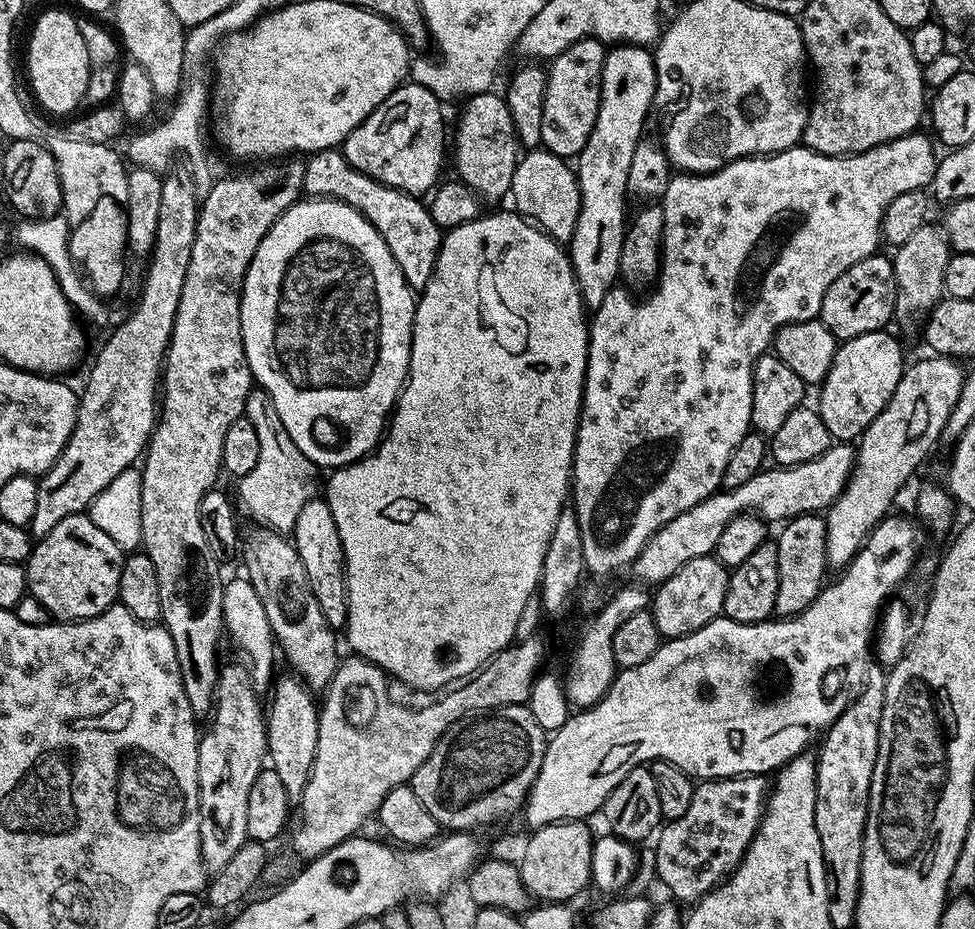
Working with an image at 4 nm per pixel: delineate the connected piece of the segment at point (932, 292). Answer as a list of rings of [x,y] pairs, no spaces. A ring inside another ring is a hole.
[[[931,223],[923,224],[907,242],[902,242],[895,249],[896,256],[891,257],[894,278],[896,279],[896,314],[904,328],[919,329],[935,304],[944,296],[944,278],[946,262],[950,255],[947,236],[939,227],[932,228]]]

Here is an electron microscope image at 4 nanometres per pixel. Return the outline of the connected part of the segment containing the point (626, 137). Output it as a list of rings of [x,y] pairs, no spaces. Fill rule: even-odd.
[[[617,44],[609,47],[604,53],[602,62],[602,86],[600,87],[600,105],[598,118],[594,122],[594,130],[590,130],[590,138],[586,146],[582,146],[579,156],[574,160],[576,181],[580,187],[580,209],[578,210],[578,226],[574,226],[571,244],[566,251],[572,261],[572,269],[578,282],[580,297],[584,299],[585,309],[595,310],[602,306],[602,298],[617,287],[620,275],[620,259],[622,258],[622,242],[624,230],[630,219],[630,197],[628,194],[628,175],[630,161],[634,159],[634,146],[645,135],[644,119],[649,119],[656,102],[656,57],[647,47],[635,44]]]

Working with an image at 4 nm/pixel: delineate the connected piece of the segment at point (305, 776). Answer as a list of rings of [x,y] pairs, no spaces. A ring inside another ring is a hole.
[[[287,674],[275,681],[271,689],[272,701],[266,704],[266,727],[268,729],[267,759],[274,774],[278,774],[282,786],[286,789],[289,801],[299,801],[306,782],[310,782],[310,766],[314,766],[314,754],[318,746],[318,726],[320,714],[317,697],[311,692],[299,676]]]

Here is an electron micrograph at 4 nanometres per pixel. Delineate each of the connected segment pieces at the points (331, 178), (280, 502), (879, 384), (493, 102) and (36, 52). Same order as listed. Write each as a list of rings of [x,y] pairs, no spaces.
[[[334,148],[313,152],[304,160],[304,192],[312,198],[341,200],[354,206],[354,210],[358,210],[370,221],[374,230],[378,230],[378,234],[382,234],[382,242],[386,242],[386,246],[390,246],[390,254],[394,254],[394,262],[398,262],[408,285],[414,290],[422,290],[428,285],[440,253],[442,229],[434,222],[434,218],[428,212],[428,204],[421,197],[411,196],[402,190],[394,190],[390,186],[362,174],[362,170],[354,170],[354,166],[350,166],[350,162],[346,162],[343,151]]]
[[[259,386],[253,387],[246,398],[244,415],[248,417],[248,421],[254,426],[254,431],[258,433],[258,466],[254,466],[254,470],[250,470],[250,474],[239,477],[239,507],[241,509],[244,507],[248,511],[249,518],[257,525],[272,528],[273,531],[281,534],[291,533],[292,527],[298,522],[298,514],[302,514],[302,506],[306,506],[306,502],[310,502],[317,495],[316,475],[318,475],[318,469],[315,464],[310,462],[310,458],[306,458],[306,454],[302,454],[302,450],[298,450],[298,446],[294,446],[294,438],[290,438],[288,428],[282,426],[282,418],[278,418],[274,398],[270,398],[266,389]]]
[[[881,330],[862,334],[858,338],[843,341],[837,347],[834,362],[826,374],[824,383],[818,388],[818,392],[820,392],[818,411],[822,422],[826,422],[826,430],[830,430],[833,441],[859,441],[862,433],[870,426],[870,422],[874,422],[874,418],[878,418],[878,414],[882,414],[882,410],[888,405],[894,394],[894,389],[898,387],[898,382],[906,367],[906,359],[904,360],[904,352],[900,349],[899,342],[890,333],[891,331]]]
[[[495,91],[478,92],[467,97],[464,113],[456,124],[456,172],[481,201],[500,200],[512,190],[512,179],[518,159],[518,141],[514,118],[510,118],[508,103]]]
[[[52,8],[44,12],[36,20],[32,28],[32,37],[28,40],[28,76],[32,79],[32,92],[40,99],[40,104],[48,112],[72,112],[76,107],[81,106],[87,90],[87,83],[90,82],[93,67],[90,57],[86,52],[86,45],[83,42],[81,31],[78,30],[78,19],[68,12],[59,12]]]

